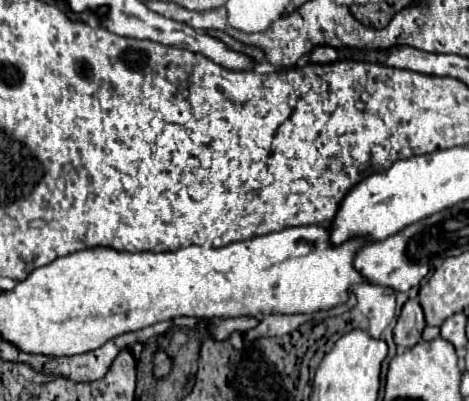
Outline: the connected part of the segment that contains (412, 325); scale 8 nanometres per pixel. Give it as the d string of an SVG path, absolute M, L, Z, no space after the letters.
M408 299L394 327L394 343L402 347L414 347L420 341L424 327L426 323L420 303L416 299Z

